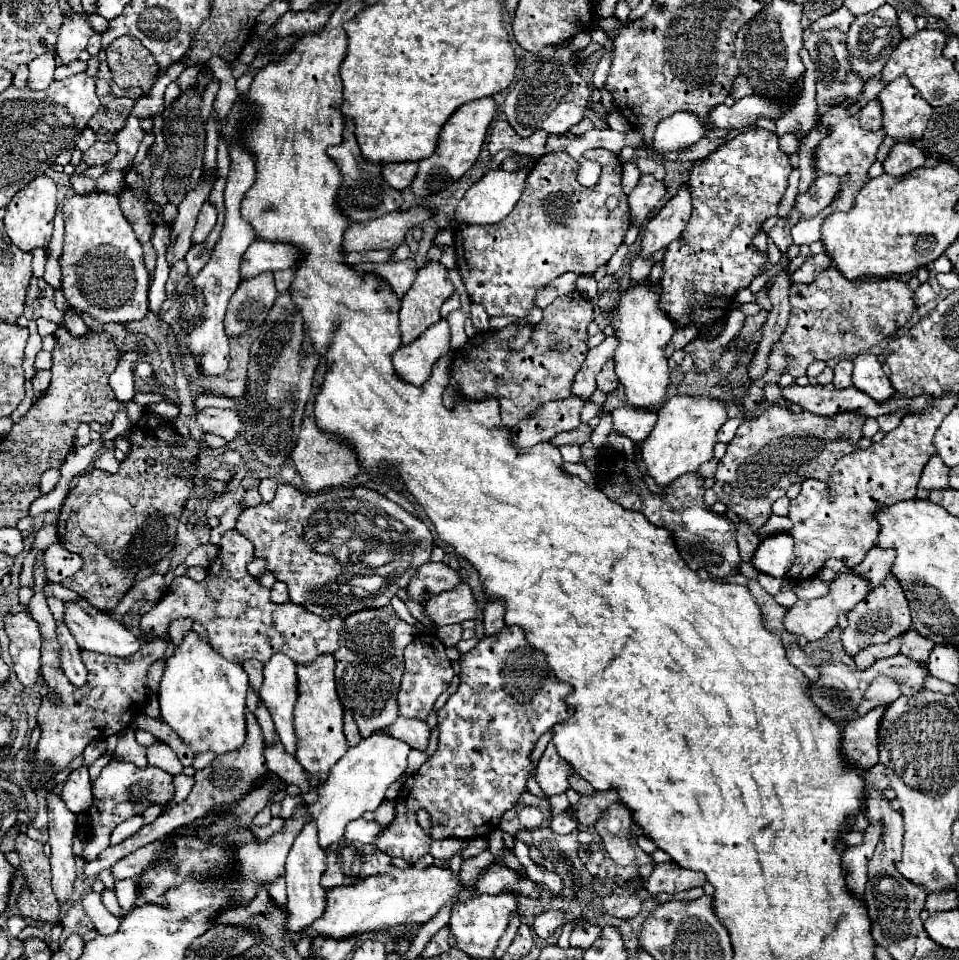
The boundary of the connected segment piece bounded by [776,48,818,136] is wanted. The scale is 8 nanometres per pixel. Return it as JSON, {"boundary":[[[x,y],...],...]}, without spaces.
{"boundary":[[[803,48],[799,55],[805,66],[801,95],[798,104],[794,106],[794,110],[786,112],[780,120],[776,120],[776,134],[778,136],[794,132],[794,130],[800,130],[800,134],[804,132],[808,136],[808,132],[818,122],[818,110],[816,110],[816,64],[812,62],[806,49]]]}

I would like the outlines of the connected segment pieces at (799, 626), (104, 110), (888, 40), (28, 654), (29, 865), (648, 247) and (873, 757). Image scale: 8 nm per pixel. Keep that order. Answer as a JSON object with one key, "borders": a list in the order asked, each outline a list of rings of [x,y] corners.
{"borders":[[[[850,570],[838,572],[838,578],[834,582],[830,582],[828,586],[830,586],[830,594],[826,594],[824,598],[816,598],[816,600],[808,600],[808,602],[798,600],[792,608],[788,608],[788,612],[784,616],[784,628],[790,634],[804,636],[808,642],[820,640],[826,632],[830,632],[836,626],[836,618],[840,612],[852,610],[870,592],[870,586],[866,586],[866,580],[856,578],[856,574],[850,574]]],[[[102,78],[96,80],[96,92],[98,92],[98,98],[100,98],[100,108],[90,118],[88,126],[96,134],[108,138],[108,136],[114,136],[114,134],[118,134],[122,130],[126,118],[132,114],[134,100],[114,96],[110,84],[106,80],[102,80]]],[[[884,4],[880,6],[878,10],[866,14],[866,16],[860,16],[854,20],[854,26],[850,26],[848,34],[846,34],[846,48],[848,48],[848,58],[850,58],[850,68],[852,72],[866,80],[866,78],[872,78],[876,74],[882,72],[884,64],[888,62],[892,50],[902,42],[902,32],[900,32],[900,24],[898,24],[898,12],[894,6],[890,4]]],[[[8,612],[4,616],[4,630],[10,638],[10,656],[14,672],[26,688],[42,682],[40,676],[40,642],[38,624],[28,612]]],[[[20,834],[16,838],[16,852],[22,858],[22,870],[26,872],[25,890],[17,901],[20,914],[34,920],[60,922],[60,904],[50,886],[50,862],[42,852],[42,842]]],[[[682,186],[678,194],[668,200],[668,204],[654,216],[642,238],[642,256],[652,256],[658,250],[666,248],[670,242],[674,242],[686,228],[686,222],[690,218],[692,204],[690,204],[690,190]]],[[[878,706],[846,724],[842,748],[856,768],[872,768],[878,762],[878,726],[884,712],[886,706]]]]}

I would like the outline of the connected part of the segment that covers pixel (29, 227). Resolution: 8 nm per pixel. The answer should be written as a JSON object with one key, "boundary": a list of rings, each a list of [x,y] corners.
{"boundary":[[[38,176],[22,192],[18,192],[6,206],[4,226],[6,234],[22,252],[32,252],[34,248],[44,248],[52,236],[52,222],[56,214],[56,182],[48,176]]]}

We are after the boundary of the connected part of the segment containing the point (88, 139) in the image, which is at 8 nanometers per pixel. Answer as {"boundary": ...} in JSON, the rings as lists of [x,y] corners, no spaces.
{"boundary":[[[84,128],[84,130],[82,130],[82,134],[80,134],[80,138],[78,138],[78,142],[76,142],[76,148],[78,148],[78,150],[82,150],[82,152],[86,152],[94,142],[96,142],[94,132],[92,132],[90,128]]]}

